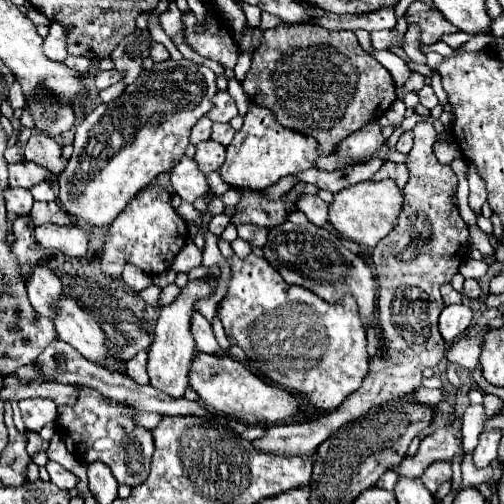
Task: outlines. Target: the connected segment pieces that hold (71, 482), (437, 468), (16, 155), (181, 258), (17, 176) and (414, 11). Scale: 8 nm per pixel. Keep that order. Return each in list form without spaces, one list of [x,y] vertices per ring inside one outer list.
[[[48,462],[48,464],[46,464],[46,470],[48,470],[48,474],[50,474],[50,480],[52,480],[56,486],[60,486],[60,488],[64,488],[64,490],[76,488],[78,476],[74,476],[70,470],[62,468],[62,466],[56,464],[56,462]]]
[[[436,462],[432,464],[424,474],[422,474],[422,484],[434,494],[438,490],[438,486],[448,480],[452,476],[452,468],[450,468],[450,462]]]
[[[25,126],[21,127],[21,134],[15,146],[7,147],[4,152],[4,157],[8,163],[18,163],[24,156],[24,148],[28,139],[31,136],[31,129]]]
[[[192,240],[186,242],[186,246],[178,252],[176,258],[178,258],[178,274],[190,272],[192,268],[196,268],[196,264],[202,264],[202,252],[196,248]]]
[[[26,162],[26,164],[10,164],[8,166],[8,184],[10,186],[20,186],[20,188],[32,188],[34,184],[42,182],[50,174],[46,168]]]
[[[412,2],[406,10],[408,24],[416,24],[420,28],[420,44],[434,46],[442,40],[444,34],[454,34],[454,26],[438,14],[438,8],[426,4],[426,2]]]

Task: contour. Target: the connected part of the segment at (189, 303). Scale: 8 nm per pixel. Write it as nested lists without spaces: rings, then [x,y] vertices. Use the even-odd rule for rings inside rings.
[[[214,278],[210,280],[190,280],[186,288],[180,290],[180,296],[170,304],[160,308],[160,318],[154,330],[154,342],[148,350],[148,376],[150,386],[168,394],[170,398],[182,398],[188,388],[188,370],[194,358],[194,340],[190,334],[190,316],[194,314],[194,302],[200,298],[212,296]]]

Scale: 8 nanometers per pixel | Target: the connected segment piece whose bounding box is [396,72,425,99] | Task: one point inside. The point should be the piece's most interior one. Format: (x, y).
(416, 81)

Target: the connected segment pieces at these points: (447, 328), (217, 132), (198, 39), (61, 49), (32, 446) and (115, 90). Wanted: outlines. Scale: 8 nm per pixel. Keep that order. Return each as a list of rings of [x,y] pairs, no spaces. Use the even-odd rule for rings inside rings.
[[[464,304],[446,306],[440,314],[440,334],[446,342],[454,342],[472,324],[472,310]]]
[[[214,124],[214,128],[212,128],[212,140],[220,142],[222,146],[228,146],[232,142],[234,134],[236,134],[236,130],[230,124]]]
[[[188,10],[186,14],[182,14],[182,20],[186,24],[186,40],[190,42],[190,46],[206,56],[212,58],[216,62],[220,62],[226,68],[234,68],[238,60],[238,44],[232,38],[230,30],[226,26],[222,26],[222,22],[218,18],[208,20],[206,24],[206,32],[196,34],[194,32],[194,24],[196,24],[196,16]]]
[[[58,22],[50,24],[50,32],[42,42],[42,50],[44,50],[46,58],[50,58],[54,62],[62,62],[68,56],[68,52],[66,52],[66,30],[62,24],[58,24]]]
[[[26,432],[26,436],[28,436],[28,454],[34,454],[46,448],[46,442],[36,432]]]
[[[116,82],[114,86],[110,86],[110,88],[106,88],[106,90],[100,92],[100,100],[102,100],[102,102],[112,102],[112,100],[116,100],[116,98],[124,92],[124,88],[126,88],[126,84]]]

